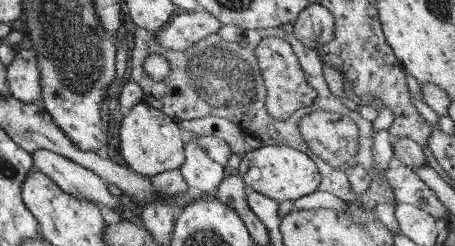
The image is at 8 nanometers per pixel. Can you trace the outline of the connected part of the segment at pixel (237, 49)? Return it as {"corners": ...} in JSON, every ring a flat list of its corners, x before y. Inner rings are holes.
{"corners":[[137,27,134,32,131,55,127,60,126,77,141,88,141,102,156,108,159,112,166,114,171,120,176,122,201,119,205,116,223,117,238,125,243,134,259,139,263,145,285,145,298,150,307,155,317,167,320,174,319,191,331,193,344,203,360,203,360,208,363,211,371,212,375,218,377,217,374,208,378,202,395,204,391,187,387,184,384,175,371,176,370,185,366,193,361,196,352,195,345,174,339,169,331,168,324,160,315,156,301,138,297,123,302,116,316,110,333,111,337,114,347,115,358,128,357,163,367,172,373,169,374,162,371,158,372,123,363,119,357,111,353,112,347,109,336,96,331,95,321,75,322,62,317,50,304,47,291,33,287,34,279,27,255,30,255,44,265,37,277,37,289,43,293,54,297,57,301,70,304,72,307,84,316,92,316,99,311,106,297,109,289,118,280,121,275,120,266,111,264,105,266,90,258,69,256,56,251,52,251,48,248,50,247,47,242,48,237,43,223,41,215,33,207,35,185,51,172,51,160,47,154,36,154,33],[153,53,164,56,170,66,167,78,159,82,151,80,142,69,142,60,148,54]]}

